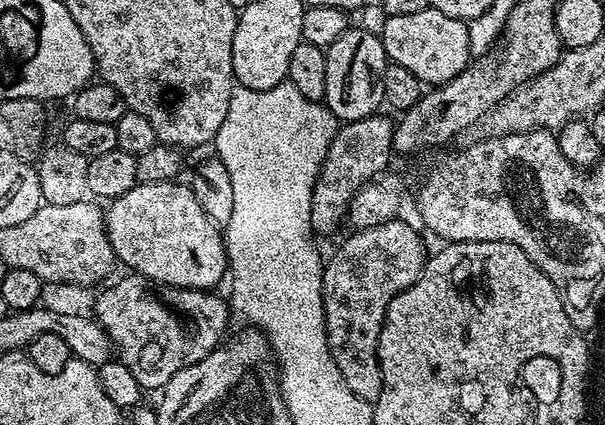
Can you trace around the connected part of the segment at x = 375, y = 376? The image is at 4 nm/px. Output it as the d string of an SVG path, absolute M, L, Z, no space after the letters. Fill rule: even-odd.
M401 217L394 218L384 224L369 226L363 230L354 230L338 246L338 251L331 258L325 259L322 267L322 303L324 304L324 320L328 348L332 352L332 360L336 360L336 368L340 368L340 376L360 396L360 400L373 404L382 391L382 373L378 363L378 341L384 325L384 316L388 312L388 304L404 288L408 288L422 274L426 267L428 249L422 238Z

